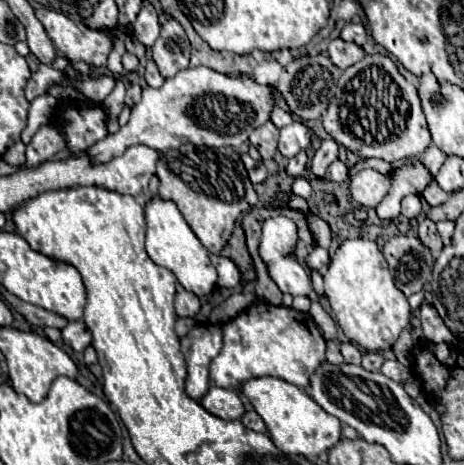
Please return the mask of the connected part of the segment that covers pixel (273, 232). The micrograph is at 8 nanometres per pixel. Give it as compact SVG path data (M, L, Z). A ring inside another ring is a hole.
M271 217L263 225L263 237L259 253L269 267L269 275L279 285L283 293L311 295L311 277L297 259L291 257L291 251L297 243L297 227L287 217Z

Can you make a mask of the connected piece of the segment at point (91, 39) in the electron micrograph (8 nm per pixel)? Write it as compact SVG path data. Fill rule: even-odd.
M41 7L35 11L43 23L53 45L59 47L69 59L81 59L93 67L107 65L107 57L113 49L111 33L105 29L91 29L81 21L73 21L67 15Z

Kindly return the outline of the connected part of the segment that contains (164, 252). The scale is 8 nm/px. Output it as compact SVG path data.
M155 197L145 205L145 219L147 219L145 249L147 249L147 255L153 259L153 263L173 271L177 281L187 291L195 293L197 297L209 295L217 283L217 271L209 261L209 251L203 247L203 243L191 231L191 227L179 213L177 205L173 201L163 201L163 199Z

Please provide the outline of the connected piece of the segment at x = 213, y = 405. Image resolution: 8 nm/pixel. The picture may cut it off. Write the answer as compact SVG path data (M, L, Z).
M213 385L213 387L207 391L207 395L201 399L201 405L203 405L209 413L213 413L213 415L217 415L217 417L221 417L221 419L225 419L225 421L239 419L239 417L245 413L243 403L241 403L237 391L233 391L233 389L223 389L223 387L217 387L217 385Z

